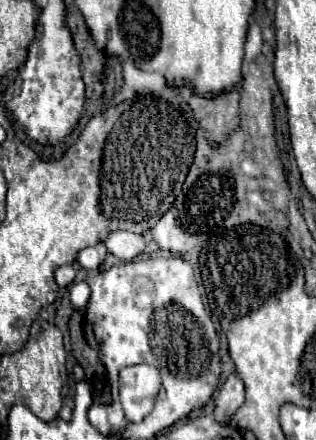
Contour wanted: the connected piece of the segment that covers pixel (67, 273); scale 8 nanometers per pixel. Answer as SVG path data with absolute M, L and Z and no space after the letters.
M60 266L58 270L56 270L56 274L54 274L54 278L56 278L56 284L60 286L60 288L68 288L72 282L74 282L74 268L72 266Z

